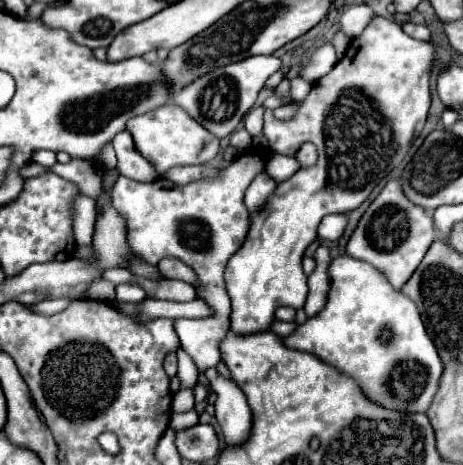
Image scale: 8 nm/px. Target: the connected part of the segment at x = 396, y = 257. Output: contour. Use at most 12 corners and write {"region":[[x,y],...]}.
{"region":[[389,180],[347,254],[401,286],[433,240],[431,214]]}

